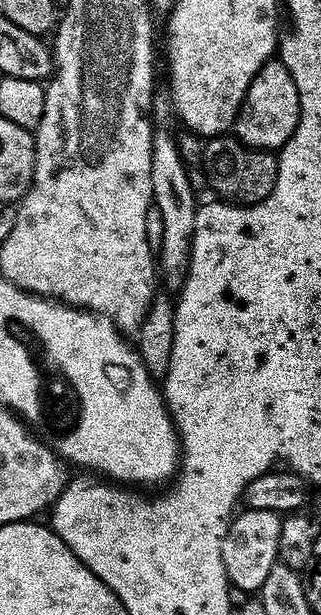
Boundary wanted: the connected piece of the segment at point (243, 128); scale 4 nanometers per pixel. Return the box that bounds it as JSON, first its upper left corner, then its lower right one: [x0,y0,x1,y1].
[233,61,299,153]

